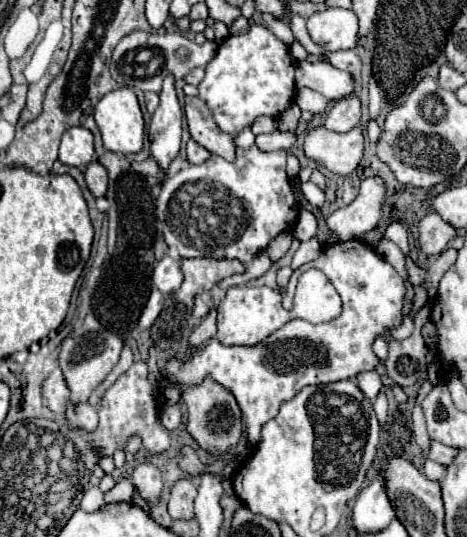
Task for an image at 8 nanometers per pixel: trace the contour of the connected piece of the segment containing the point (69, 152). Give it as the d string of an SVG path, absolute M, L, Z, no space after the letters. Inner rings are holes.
M83 126L69 128L61 138L59 160L67 166L75 166L75 168L83 170L83 166L87 166L89 162L95 160L93 134Z

